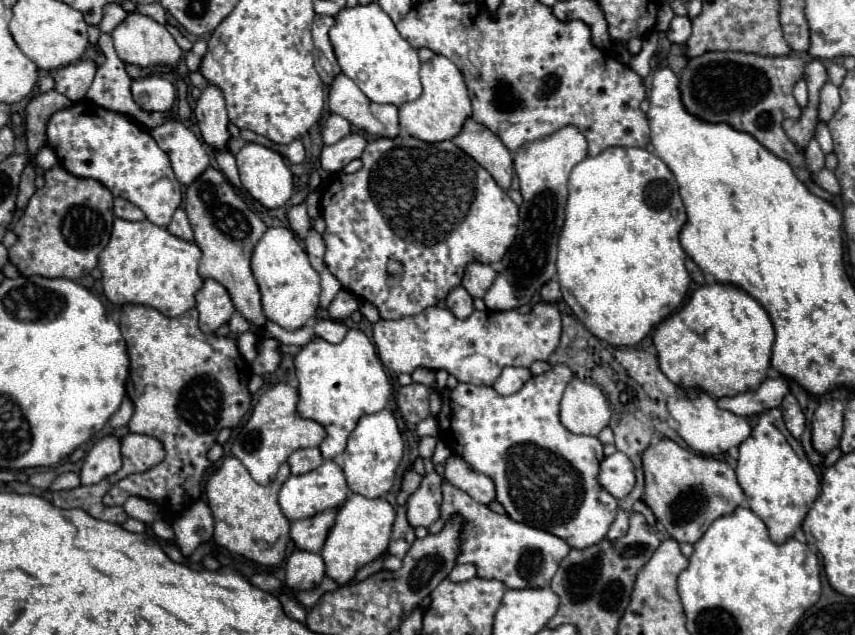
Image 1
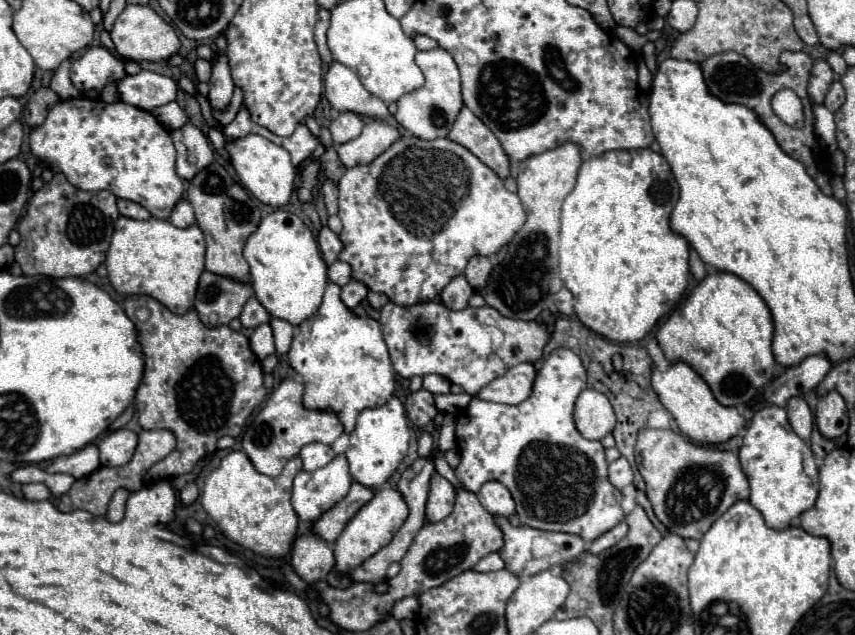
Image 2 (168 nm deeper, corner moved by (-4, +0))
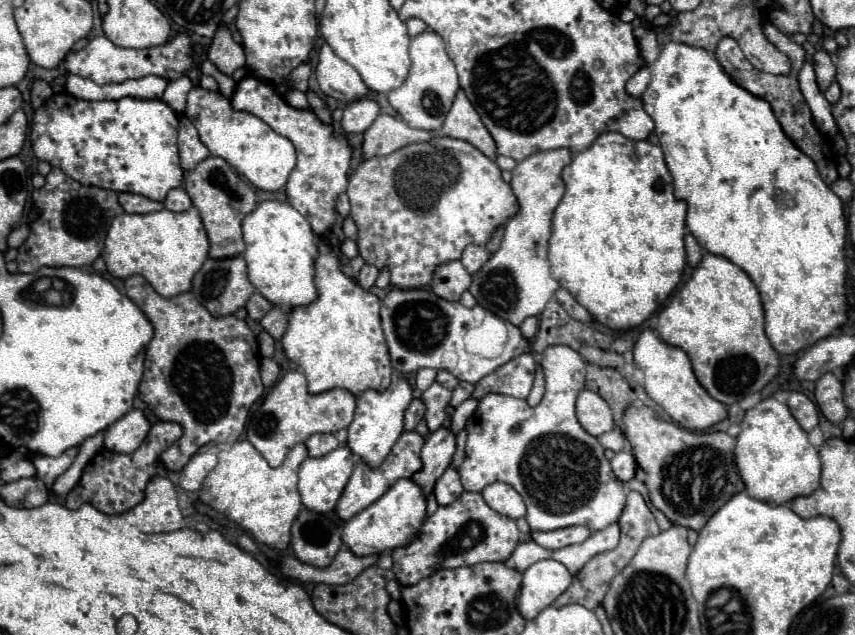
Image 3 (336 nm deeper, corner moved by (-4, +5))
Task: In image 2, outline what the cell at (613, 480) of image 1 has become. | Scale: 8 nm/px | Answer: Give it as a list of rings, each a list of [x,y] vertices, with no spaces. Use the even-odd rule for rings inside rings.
[[[619,457],[617,461],[609,463],[609,481],[617,487],[617,489],[623,489],[627,485],[633,483],[633,469],[631,465],[627,463],[625,457]]]

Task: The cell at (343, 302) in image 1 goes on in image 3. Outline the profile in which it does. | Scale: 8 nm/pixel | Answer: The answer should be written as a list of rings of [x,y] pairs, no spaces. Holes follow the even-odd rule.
[[[365,264],[365,266],[361,268],[361,272],[359,272],[359,276],[355,278],[355,282],[357,282],[357,284],[363,288],[363,290],[369,290],[369,288],[373,288],[373,286],[375,286],[377,274],[379,274],[379,270],[377,270],[375,266]]]

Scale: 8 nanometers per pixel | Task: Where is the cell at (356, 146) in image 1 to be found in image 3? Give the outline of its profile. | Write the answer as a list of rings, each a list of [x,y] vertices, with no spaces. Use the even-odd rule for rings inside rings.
[[[379,114],[371,128],[363,134],[363,144],[361,144],[361,156],[363,160],[373,158],[373,156],[385,156],[391,154],[407,144],[413,142],[423,142],[431,140],[427,130],[417,130],[411,128],[407,122],[401,118],[389,116],[389,114]]]

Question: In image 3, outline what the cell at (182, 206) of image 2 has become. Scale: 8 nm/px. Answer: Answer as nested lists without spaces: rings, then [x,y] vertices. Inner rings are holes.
[[[175,188],[167,194],[165,198],[165,208],[171,212],[185,212],[187,208],[191,208],[191,198],[187,196],[187,192],[183,188]]]

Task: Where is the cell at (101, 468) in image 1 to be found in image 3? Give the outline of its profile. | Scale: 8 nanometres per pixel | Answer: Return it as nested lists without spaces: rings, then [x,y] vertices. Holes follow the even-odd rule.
[[[131,410],[107,428],[105,448],[115,454],[131,454],[139,448],[149,432],[149,422],[141,410]]]

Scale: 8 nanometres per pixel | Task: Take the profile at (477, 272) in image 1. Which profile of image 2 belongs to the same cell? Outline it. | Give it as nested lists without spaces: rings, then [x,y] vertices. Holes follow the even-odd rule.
[[[475,255],[475,257],[469,259],[467,269],[465,269],[463,275],[465,275],[465,279],[469,281],[469,285],[473,289],[483,289],[483,285],[487,283],[487,277],[491,273],[491,269],[493,269],[493,265],[491,265],[491,261],[487,257]]]

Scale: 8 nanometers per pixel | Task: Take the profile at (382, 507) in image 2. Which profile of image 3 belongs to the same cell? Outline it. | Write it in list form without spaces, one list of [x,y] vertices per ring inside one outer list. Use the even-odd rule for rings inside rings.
[[[397,480],[377,502],[361,510],[343,526],[343,544],[355,552],[355,556],[369,556],[391,552],[399,546],[405,546],[421,528],[425,518],[425,496],[421,488],[411,480]]]

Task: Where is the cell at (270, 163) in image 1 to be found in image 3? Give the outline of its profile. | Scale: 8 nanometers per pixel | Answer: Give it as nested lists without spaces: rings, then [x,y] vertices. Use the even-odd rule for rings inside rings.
[[[193,88],[189,92],[185,116],[195,124],[209,152],[227,160],[255,188],[265,192],[279,192],[285,188],[287,178],[295,168],[295,148],[287,138],[275,134],[261,118],[247,112],[235,112],[225,96],[203,88]]]

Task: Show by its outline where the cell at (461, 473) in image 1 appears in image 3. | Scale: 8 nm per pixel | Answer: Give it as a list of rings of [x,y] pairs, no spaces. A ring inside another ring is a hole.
[[[493,482],[489,484],[487,488],[483,488],[481,492],[483,500],[487,500],[487,504],[503,514],[503,516],[509,516],[513,520],[525,516],[525,504],[523,504],[523,498],[505,482]]]

